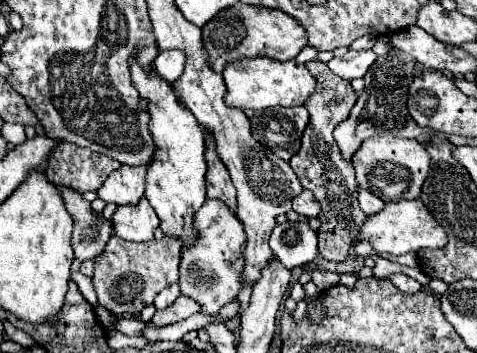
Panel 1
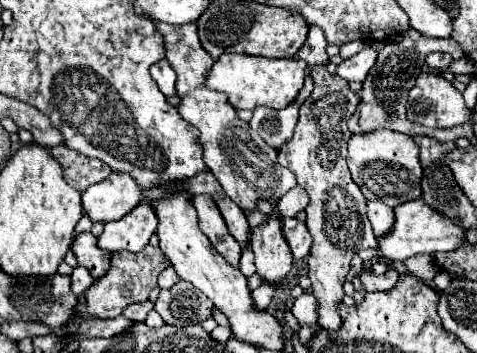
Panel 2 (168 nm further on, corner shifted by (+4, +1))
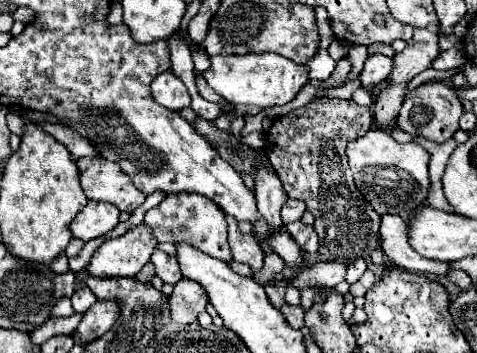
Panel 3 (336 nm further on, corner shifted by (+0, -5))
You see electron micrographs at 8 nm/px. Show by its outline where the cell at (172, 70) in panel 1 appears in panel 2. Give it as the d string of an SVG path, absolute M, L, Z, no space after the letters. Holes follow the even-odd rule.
M160 59L158 63L154 63L154 65L150 67L150 73L152 73L154 81L158 83L158 87L160 87L160 91L162 91L164 95L174 95L174 93L176 93L176 91L174 91L176 73L174 73L174 69L168 65L166 59Z

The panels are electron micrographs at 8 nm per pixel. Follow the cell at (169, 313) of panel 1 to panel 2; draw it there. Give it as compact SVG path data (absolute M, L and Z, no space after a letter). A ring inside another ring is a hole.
M178 281L172 289L162 289L154 303L154 311L158 311L164 323L180 327L202 323L212 315L212 307L212 301L200 289L188 285L188 281Z

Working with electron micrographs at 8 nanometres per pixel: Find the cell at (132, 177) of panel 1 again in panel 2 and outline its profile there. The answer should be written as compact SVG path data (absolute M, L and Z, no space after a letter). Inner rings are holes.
M110 173L104 181L82 193L82 207L92 221L122 219L142 201L142 189L126 173Z

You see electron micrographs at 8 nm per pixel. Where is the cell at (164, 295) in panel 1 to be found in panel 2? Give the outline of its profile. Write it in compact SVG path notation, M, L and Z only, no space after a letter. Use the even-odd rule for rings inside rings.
M170 267L170 269L164 269L158 277L158 287L160 289L170 289L174 283L178 283L180 277L176 277L176 271Z

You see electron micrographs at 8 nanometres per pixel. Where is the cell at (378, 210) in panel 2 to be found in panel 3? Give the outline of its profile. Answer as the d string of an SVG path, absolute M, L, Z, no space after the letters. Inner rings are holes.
M382 215L382 249L386 257L400 269L414 271L414 273L426 273L436 277L446 277L450 271L450 263L444 261L432 261L418 255L410 245L406 237L406 223L400 215Z

